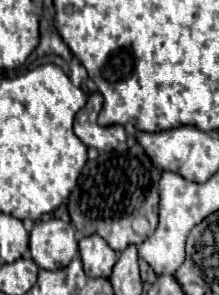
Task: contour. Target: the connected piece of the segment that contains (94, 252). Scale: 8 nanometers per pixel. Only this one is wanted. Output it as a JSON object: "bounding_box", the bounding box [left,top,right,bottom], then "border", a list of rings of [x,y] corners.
{"bounding_box":[80,235,116,277],"border":[[[90,235],[80,239],[80,257],[84,271],[90,277],[110,277],[112,267],[116,265],[116,251],[100,239],[100,235]]]}

